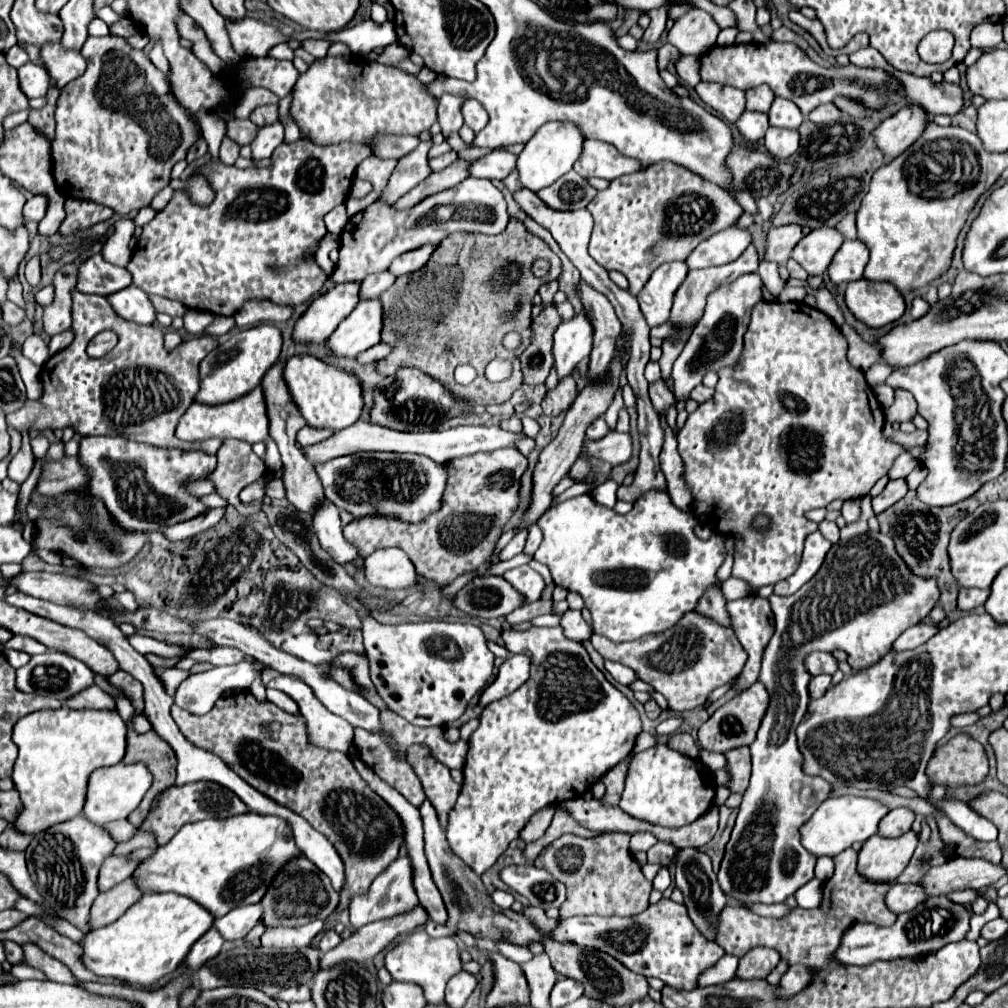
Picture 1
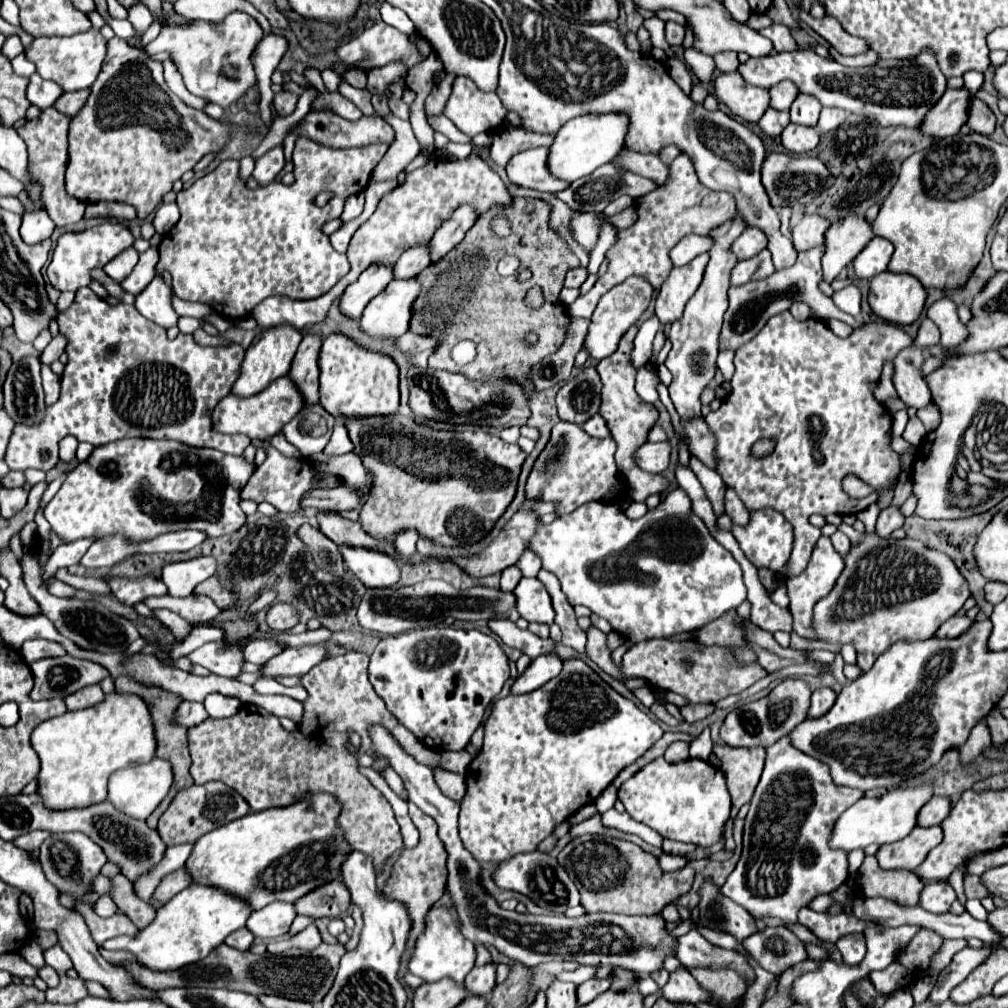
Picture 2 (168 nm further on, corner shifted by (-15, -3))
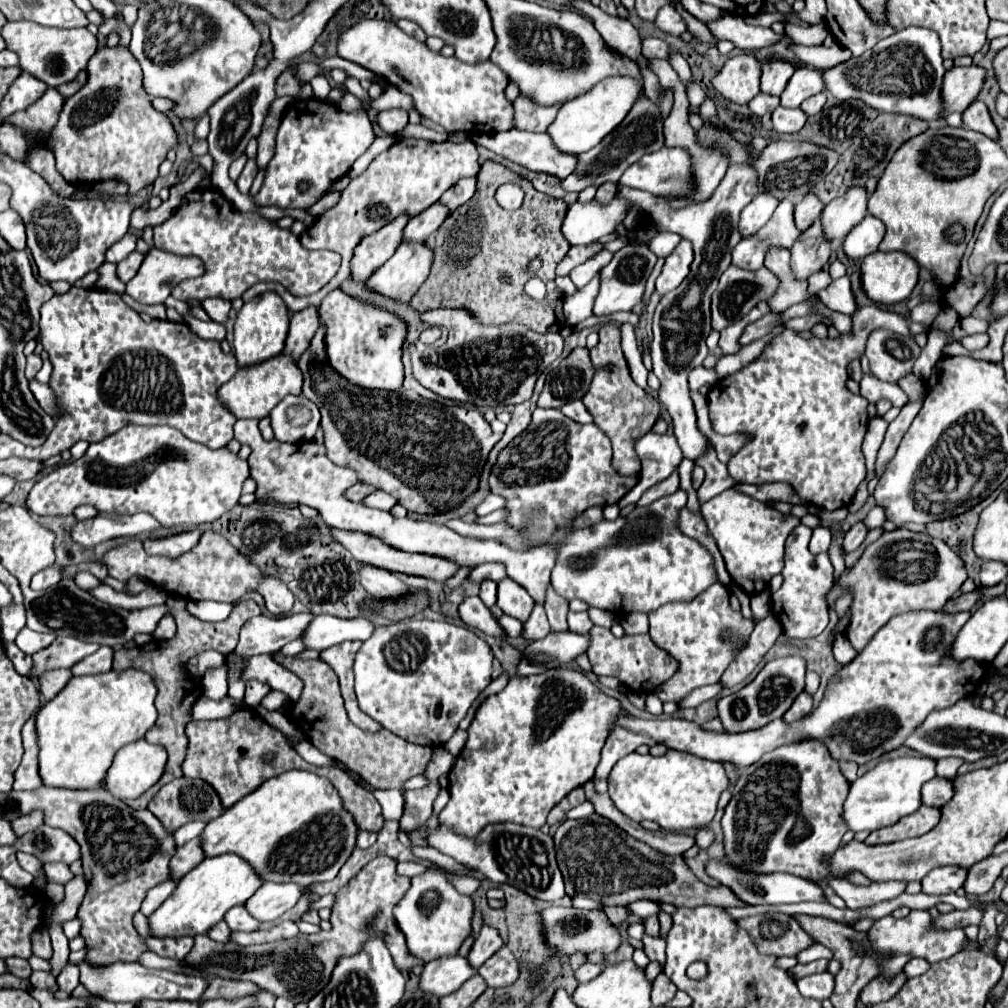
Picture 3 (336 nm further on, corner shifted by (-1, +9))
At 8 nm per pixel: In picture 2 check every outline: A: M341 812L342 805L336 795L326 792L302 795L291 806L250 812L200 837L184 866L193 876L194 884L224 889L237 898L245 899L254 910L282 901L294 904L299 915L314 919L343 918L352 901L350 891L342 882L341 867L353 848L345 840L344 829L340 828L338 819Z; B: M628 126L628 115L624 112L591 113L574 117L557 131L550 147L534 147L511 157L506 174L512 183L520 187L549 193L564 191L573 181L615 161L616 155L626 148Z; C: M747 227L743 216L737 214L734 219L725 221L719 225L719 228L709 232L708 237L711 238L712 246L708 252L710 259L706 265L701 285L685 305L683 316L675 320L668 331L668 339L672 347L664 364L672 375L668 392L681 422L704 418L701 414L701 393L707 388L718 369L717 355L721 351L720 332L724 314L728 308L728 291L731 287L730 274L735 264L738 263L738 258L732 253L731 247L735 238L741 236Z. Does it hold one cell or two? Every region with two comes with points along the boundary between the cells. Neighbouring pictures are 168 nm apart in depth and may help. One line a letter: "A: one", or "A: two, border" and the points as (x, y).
A: two, border (341, 880), (327, 881), (299, 897), (293, 903)
B: two, border (550, 147), (547, 156), (547, 168), (556, 176), (570, 182)
C: one

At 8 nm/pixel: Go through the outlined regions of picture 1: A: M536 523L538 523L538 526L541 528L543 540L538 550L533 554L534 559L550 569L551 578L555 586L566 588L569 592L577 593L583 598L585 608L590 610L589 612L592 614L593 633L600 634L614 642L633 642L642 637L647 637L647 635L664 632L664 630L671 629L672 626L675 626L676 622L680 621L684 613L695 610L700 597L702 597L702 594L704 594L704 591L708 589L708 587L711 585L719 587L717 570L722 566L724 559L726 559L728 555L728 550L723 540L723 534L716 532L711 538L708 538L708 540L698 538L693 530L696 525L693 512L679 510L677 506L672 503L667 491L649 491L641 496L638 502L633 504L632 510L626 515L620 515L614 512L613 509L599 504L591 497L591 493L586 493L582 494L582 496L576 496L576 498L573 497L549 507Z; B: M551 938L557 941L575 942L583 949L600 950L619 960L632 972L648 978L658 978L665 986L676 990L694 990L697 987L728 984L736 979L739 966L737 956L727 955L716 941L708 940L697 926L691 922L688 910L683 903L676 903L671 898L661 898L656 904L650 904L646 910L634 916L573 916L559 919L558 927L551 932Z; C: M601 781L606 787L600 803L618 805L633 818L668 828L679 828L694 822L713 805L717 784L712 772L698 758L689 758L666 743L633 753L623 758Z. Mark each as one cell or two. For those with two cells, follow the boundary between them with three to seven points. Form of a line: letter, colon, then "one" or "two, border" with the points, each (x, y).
A: one
B: two, border (726, 955), (724, 954), (696, 979), (699, 986)
C: two, border (632, 755), (624, 780), (618, 804)

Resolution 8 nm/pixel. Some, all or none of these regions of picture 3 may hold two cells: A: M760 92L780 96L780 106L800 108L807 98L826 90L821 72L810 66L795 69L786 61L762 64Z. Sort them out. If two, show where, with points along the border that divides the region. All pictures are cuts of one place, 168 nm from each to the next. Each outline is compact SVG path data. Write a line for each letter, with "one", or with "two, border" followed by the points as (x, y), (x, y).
A: two, border (796, 69), (786, 82), (780, 96)

